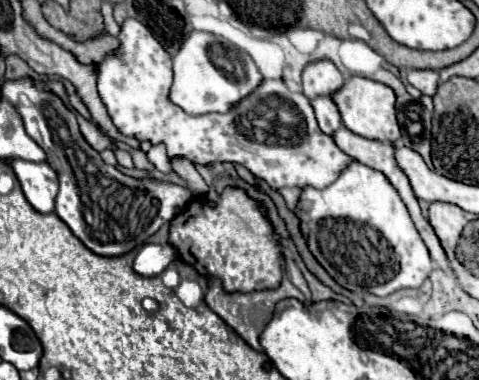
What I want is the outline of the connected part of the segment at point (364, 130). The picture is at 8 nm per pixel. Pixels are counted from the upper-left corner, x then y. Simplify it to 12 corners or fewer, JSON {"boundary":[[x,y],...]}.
{"boundary":[[350,77],[332,101],[356,135],[396,141],[396,95]]}

